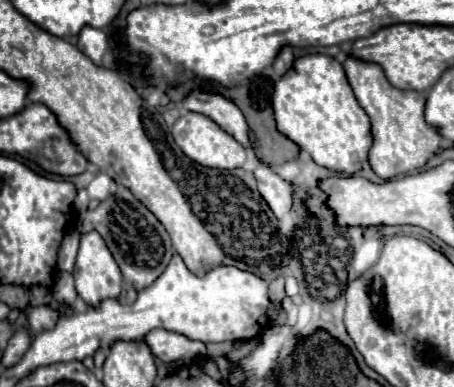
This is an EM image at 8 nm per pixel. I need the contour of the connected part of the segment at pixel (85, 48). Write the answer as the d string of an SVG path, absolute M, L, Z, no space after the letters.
M84 27L78 35L78 49L82 53L86 53L96 65L102 63L102 55L108 47L106 35L102 29L94 29L94 27Z

